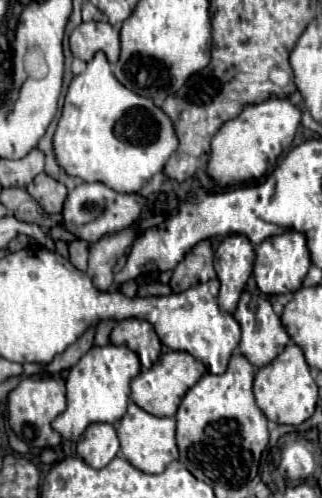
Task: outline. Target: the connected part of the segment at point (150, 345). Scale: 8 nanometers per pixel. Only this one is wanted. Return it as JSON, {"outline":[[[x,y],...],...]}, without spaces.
{"outline":[[[121,320],[111,332],[111,344],[125,344],[137,352],[143,369],[149,369],[161,354],[161,342],[147,320]]]}

